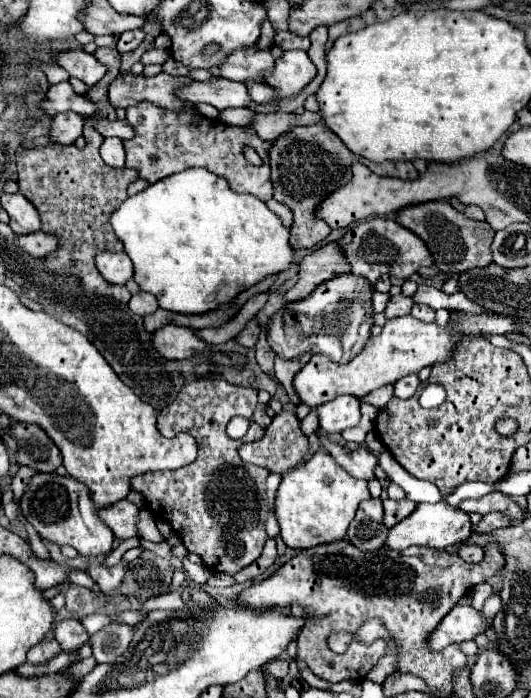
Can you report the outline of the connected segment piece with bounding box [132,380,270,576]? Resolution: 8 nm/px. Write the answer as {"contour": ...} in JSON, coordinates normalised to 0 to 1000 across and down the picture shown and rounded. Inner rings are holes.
{"contour":[[[426,544],[358,547],[335,564],[335,570],[313,587],[305,587],[298,593],[298,619],[313,628],[326,628],[339,619],[362,622],[373,633],[369,662],[362,662],[358,668],[335,670],[328,676],[275,676],[267,682],[249,685],[249,699],[267,705],[275,713],[275,722],[286,728],[286,734],[298,742],[313,745],[324,754],[324,759],[335,762],[335,768],[350,779],[354,791],[373,794],[395,817],[407,817],[418,811],[418,819],[429,825],[441,825],[444,819],[452,819],[452,814],[463,814],[467,808],[475,808],[490,797],[497,777],[505,774],[501,742],[505,742],[508,731],[505,731],[505,716],[501,716],[501,685],[508,676],[501,670],[463,665],[448,653],[448,639],[475,633],[475,630],[490,630],[501,616],[475,605],[467,622],[452,630],[437,630],[426,622],[426,607],[433,605],[437,596],[471,599],[478,585],[482,585],[482,559],[475,559],[475,556],[441,553],[441,550],[429,550]]]}

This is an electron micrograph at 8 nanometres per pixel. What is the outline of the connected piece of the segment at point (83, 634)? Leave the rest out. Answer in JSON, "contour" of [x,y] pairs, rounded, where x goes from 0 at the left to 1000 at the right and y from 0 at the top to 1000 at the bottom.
{"contour":[[[117,888],[105,894],[102,914],[113,920],[121,934],[143,934],[166,920],[166,905],[147,888]]]}

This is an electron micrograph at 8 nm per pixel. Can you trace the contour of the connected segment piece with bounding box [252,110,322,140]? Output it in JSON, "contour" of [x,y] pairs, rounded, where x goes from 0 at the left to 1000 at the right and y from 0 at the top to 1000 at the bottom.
{"contour":[[[576,158],[569,163],[516,160],[516,163],[482,163],[475,169],[475,183],[493,201],[520,201],[524,195],[539,192],[554,181],[584,181],[595,175],[606,175],[603,163],[576,160]]]}

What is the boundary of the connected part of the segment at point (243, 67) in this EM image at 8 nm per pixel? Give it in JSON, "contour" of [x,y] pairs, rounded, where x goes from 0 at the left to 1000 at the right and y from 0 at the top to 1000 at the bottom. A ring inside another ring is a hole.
{"contour":[[[460,66],[429,77],[414,95],[399,95],[395,106],[448,117],[463,115],[493,117],[497,106],[508,103],[512,97],[516,97],[516,83],[505,69],[490,72],[486,66]]]}

